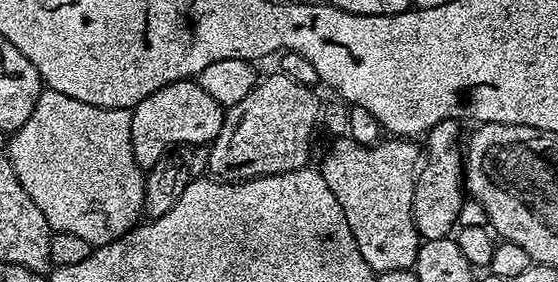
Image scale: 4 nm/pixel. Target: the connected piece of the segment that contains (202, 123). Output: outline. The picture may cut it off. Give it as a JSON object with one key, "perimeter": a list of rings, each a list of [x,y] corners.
{"perimeter":[[[180,79],[171,85],[163,85],[151,97],[143,97],[139,105],[132,108],[131,149],[135,153],[138,167],[148,169],[159,161],[176,143],[212,144],[213,138],[225,120],[226,108],[219,105],[193,79]]]}

